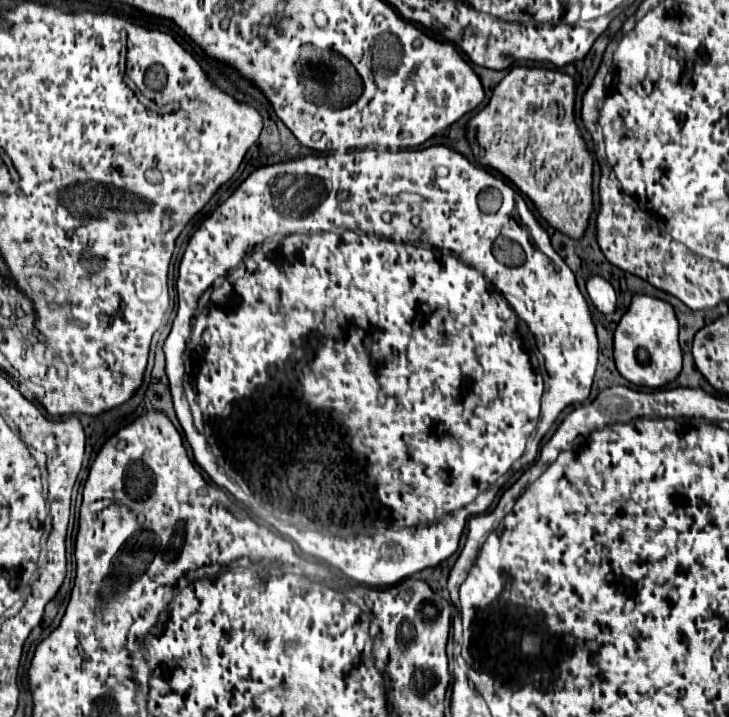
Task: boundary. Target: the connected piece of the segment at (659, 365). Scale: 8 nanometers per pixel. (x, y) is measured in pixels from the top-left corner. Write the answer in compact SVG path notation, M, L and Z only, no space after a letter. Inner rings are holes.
M636 295L614 333L614 363L618 373L638 387L658 389L672 383L682 371L678 345L678 321L670 303L648 295Z

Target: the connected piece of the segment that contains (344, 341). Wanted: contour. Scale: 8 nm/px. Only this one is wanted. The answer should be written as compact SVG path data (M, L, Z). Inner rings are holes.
M442 145L426 147L426 149L400 149L400 151L360 149L360 151L352 151L352 153L332 153L332 155L320 155L320 157L300 157L300 159L294 159L294 161L290 161L290 163L276 163L276 165L266 165L266 167L256 169L256 171L254 171L254 173L252 173L252 175L250 175L250 177L234 191L234 195L228 197L228 199L226 199L226 201L224 201L224 203L222 203L222 205L220 205L220 207L218 207L218 209L216 209L216 211L214 211L200 227L198 227L198 231L192 235L192 239L190 239L186 251L184 251L184 257L182 257L182 261L180 261L180 277L178 277L178 285L176 285L176 287L178 287L178 313L176 313L174 323L172 323L172 331L170 331L170 335L168 335L166 343L164 343L164 353L166 353L166 373L176 373L176 371L180 371L182 367L186 367L184 389L186 389L186 395L188 395L188 403L190 403L190 407L192 407L194 419L192 419L192 415L190 415L190 419L184 419L182 425L184 425L186 439L188 439L188 443L192 445L196 463L210 475L210 479L212 479L218 487L228 489L238 501L242 501L246 507L250 507L252 513L254 513L256 517L260 517L262 521L266 521L268 525L272 525L282 537L292 539L292 541L302 549L304 555L310 555L310 557L314 557L314 559L320 559L320 561L324 561L326 565L330 565L330 567L338 569L340 573L344 573L348 579L352 579L352 581L356 581L356 583L372 585L372 587L396 585L398 581L410 577L412 573L418 573L418 571L428 569L428 567L436 567L440 561L448 559L448 557L458 549L460 535L462 535L465 529L467 518L486 512L499 493L502 485L496 485L494 481L496 481L500 475L504 475L506 469L510 469L512 463L514 463L516 459L519 459L516 463L533 463L535 461L540 442L527 441L526 447L528 435L536 429L536 437L542 439L544 433L552 427L552 423L558 419L558 415L560 415L568 405L582 403L584 399L588 399L590 387L592 387L592 379L594 379L594 371L596 371L596 363L598 363L598 339L596 339L596 329L594 329L594 323L592 323L592 317L590 317L588 303L586 303L584 295L580 293L580 289L578 289L578 285L576 285L574 273L572 273L570 267L564 263L564 259L552 249L548 233L546 233L544 227L536 221L536 217L534 217L534 213L528 209L524 197L522 197L514 187L510 187L506 181L494 177L492 173L488 173L486 169L482 169L482 167L478 167L478 165L472 165L464 155L460 155L460 153L456 153L456 151L448 149L448 147L442 147ZM436 169L439 169L439 173L446 173L446 177L436 177ZM486 187L496 187L496 189L502 193L502 197L504 197L504 199L502 199L502 207L500 207L498 213L494 213L494 215L486 215L486 213L482 213L482 211L478 209L476 197L478 197L478 193L480 193L482 189L486 189ZM408 190L412 190L414 193L420 193L420 195L424 197L424 201L412 203L412 205L410 205L410 203L400 203L400 199L394 197L394 195L408 192ZM352 203L362 203L362 205L360 205L362 211L358 211L358 213L362 213L362 215L364 215L364 203L366 203L366 207L370 207L368 203L378 203L378 205L372 205L372 207L380 207L380 203L392 203L390 207L384 205L384 207L386 207L384 211L388 211L388 213L392 213L392 215L400 215L400 217L394 217L396 221L404 221L404 223L406 223L406 221L408 221L410 217L414 217L414 215L420 219L420 223L418 223L418 227L416 227L416 235L410 235L410 231L412 231L412 225L410 225L410 223L408 223L408 229L406 229L406 231L394 227L394 235L390 235L390 237L380 235L380 231L376 231L376 233L352 233ZM494 239L498 239L498 253L504 253L504 249L502 249L502 239L516 243L516 245L522 249L522 253L508 253L508 265L504 265L504 263L500 263L500 261L494 257L494 253L492 253L492 243L494 243ZM218 277L226 277L226 281L222 283L222 287L218 287L218 289L212 291L210 303L202 309L200 315L196 315L198 299L204 295L206 289L210 289L210 287L214 285L214 281L216 281ZM488 281L494 283L494 287L498 287L498 291L492 289L488 292ZM510 307L516 311L516 315L518 315L522 321L526 321L526 325L530 327L534 339L538 339L538 349L540 349L540 353L542 353L544 359L546 359L546 361L544 361L544 367L546 367L546 373L548 373L548 377L550 377L550 383L546 385L546 391L544 391L542 373L540 373L538 369L532 367L530 355L528 355L526 349L524 349L524 339L522 339L522 333L520 333L520 329L518 329L518 317L514 315L514 311L512 311ZM188 327L192 327L190 333L186 331L186 333L182 333L184 337L180 337L178 333L184 331L184 329L188 329ZM224 467L226 467L226 469L232 467L238 475L242 475L242 479L248 483L248 487L250 487L250 491L252 491L254 495L242 495L242 487L238 487L238 483L234 483L234 479L230 479L230 475L226 475L226 469L224 469Z

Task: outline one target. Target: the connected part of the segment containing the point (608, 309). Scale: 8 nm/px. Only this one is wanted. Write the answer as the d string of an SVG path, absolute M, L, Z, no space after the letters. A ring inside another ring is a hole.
M590 277L586 283L586 289L588 289L588 295L590 295L594 307L600 313L610 315L616 311L616 293L614 293L614 287L606 279Z

